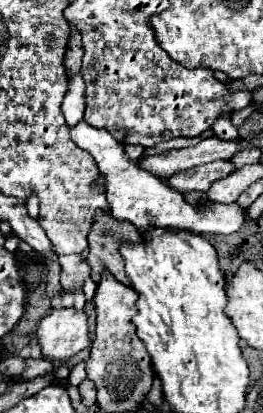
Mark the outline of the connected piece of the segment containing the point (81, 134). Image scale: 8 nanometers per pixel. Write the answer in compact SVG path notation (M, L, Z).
M85 120L71 126L71 138L81 150L93 156L99 174L105 178L111 216L117 220L131 222L139 232L145 232L147 228L185 228L197 234L233 234L245 222L247 210L241 208L237 202L233 204L213 202L211 206L187 204L179 192L171 190L163 180L157 180L157 176L145 172L135 162L131 162L119 140L109 136L109 132L105 130L89 126Z

